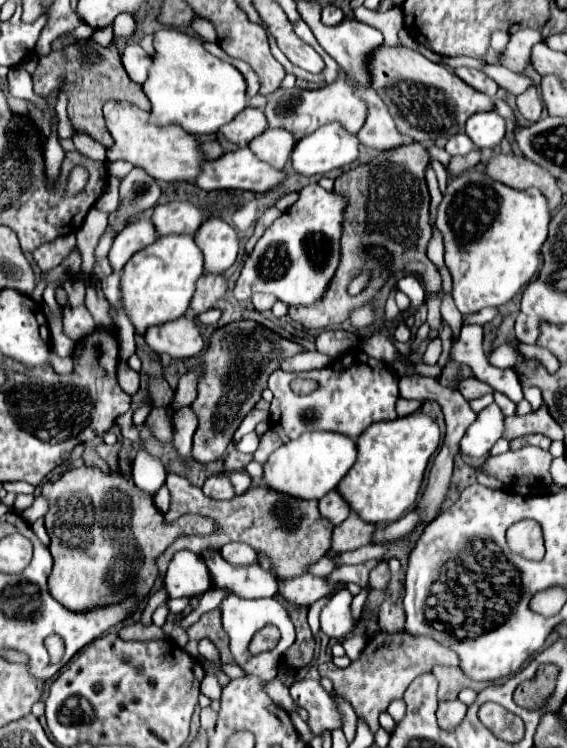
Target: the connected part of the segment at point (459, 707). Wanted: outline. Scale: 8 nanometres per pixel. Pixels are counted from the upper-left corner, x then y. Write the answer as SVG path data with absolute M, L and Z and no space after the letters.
M460 700L440 702L436 716L438 716L438 726L440 728L454 730L464 720L464 716L466 716L466 704L462 704Z

